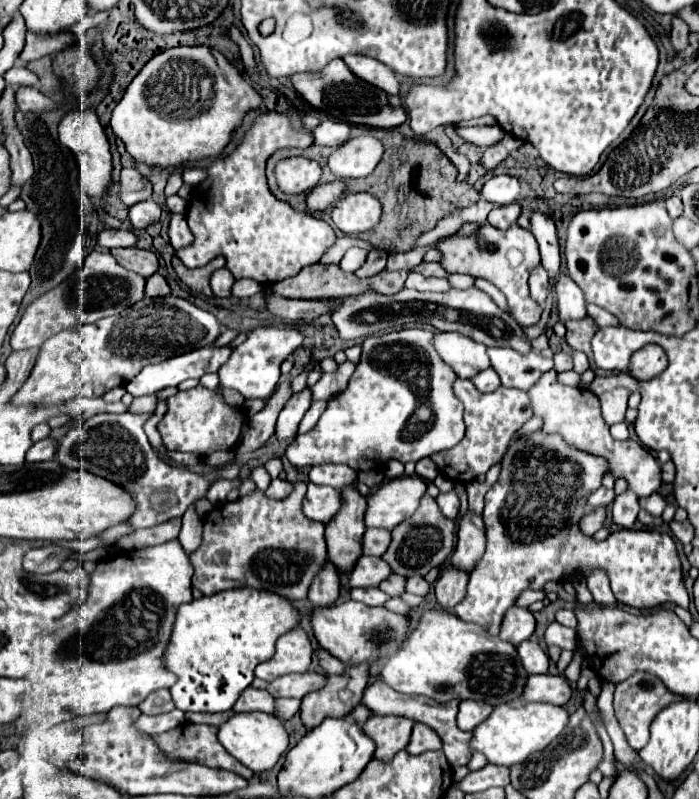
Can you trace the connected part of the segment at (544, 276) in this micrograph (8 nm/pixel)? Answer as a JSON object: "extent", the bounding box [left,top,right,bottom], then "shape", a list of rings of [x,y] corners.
{"extent":[530,265,550,305],"shape":[[[538,265],[534,271],[532,271],[532,277],[530,277],[530,297],[542,305],[548,297],[548,291],[550,291],[550,279],[548,279],[548,273],[544,271],[542,265]]]}

